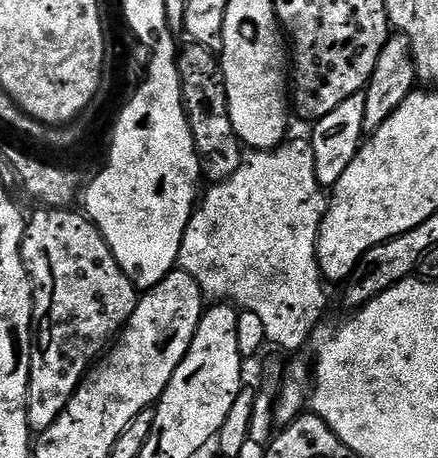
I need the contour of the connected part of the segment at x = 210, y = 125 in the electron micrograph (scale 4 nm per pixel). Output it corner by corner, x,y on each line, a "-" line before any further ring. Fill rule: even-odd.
190,42
189,47
182,46
177,56
177,72
181,78
181,103
185,106
185,116
191,129
191,137
195,141
197,156
201,158
202,176
210,184
223,183
235,173
235,169
241,164
243,144
235,133
235,125
231,125
231,113
227,101
227,76
221,72
221,60
210,48

